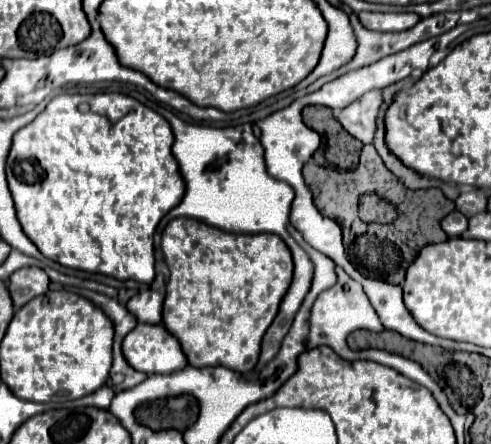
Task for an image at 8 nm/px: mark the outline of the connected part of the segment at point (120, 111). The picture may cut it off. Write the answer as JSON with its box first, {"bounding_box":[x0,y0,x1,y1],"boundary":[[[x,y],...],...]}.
{"bounding_box":[6,93,184,283],"boundary":[[[62,93],[58,97],[54,97],[32,123],[22,127],[14,135],[14,143],[12,143],[12,149],[8,155],[8,163],[6,163],[8,165],[6,177],[8,177],[10,193],[14,197],[16,215],[18,215],[18,221],[20,221],[24,233],[28,235],[28,239],[38,247],[38,251],[44,257],[48,257],[64,267],[90,271],[90,273],[102,273],[102,275],[110,275],[120,281],[134,279],[140,283],[152,283],[152,279],[154,279],[154,241],[152,241],[152,237],[154,237],[156,225],[172,207],[176,207],[182,201],[182,195],[184,195],[184,181],[182,181],[182,175],[180,175],[178,165],[170,151],[172,143],[174,143],[174,135],[172,135],[170,123],[128,95],[122,93],[96,93],[94,95]]]}

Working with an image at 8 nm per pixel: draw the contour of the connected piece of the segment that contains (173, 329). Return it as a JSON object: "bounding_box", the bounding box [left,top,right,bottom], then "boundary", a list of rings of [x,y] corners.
{"bounding_box":[160,219,294,373],"boundary":[[[172,219],[164,231],[162,231],[162,243],[160,243],[160,249],[164,253],[164,259],[166,259],[166,265],[168,265],[168,283],[166,283],[166,297],[164,297],[164,305],[162,305],[162,323],[166,325],[166,329],[178,337],[180,341],[180,347],[184,351],[184,355],[188,357],[188,365],[192,367],[208,367],[208,365],[222,365],[222,367],[228,367],[228,369],[234,369],[238,373],[248,373],[254,369],[256,361],[258,361],[258,355],[260,355],[260,341],[266,333],[266,329],[270,327],[270,323],[274,321],[276,313],[278,313],[278,307],[280,307],[280,301],[282,297],[286,295],[288,287],[290,287],[290,281],[292,281],[292,271],[294,271],[294,263],[292,263],[292,255],[288,251],[288,247],[284,245],[284,241],[278,237],[278,235],[268,235],[268,233],[260,233],[260,235],[236,235],[236,233],[226,233],[226,231],[220,231],[216,227],[210,227],[202,221],[196,221],[196,219]]]}

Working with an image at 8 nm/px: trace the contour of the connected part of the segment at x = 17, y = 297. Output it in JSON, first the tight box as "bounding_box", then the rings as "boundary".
{"bounding_box":[8,267,50,309],"boundary":[[[24,267],[10,275],[8,291],[16,309],[26,305],[32,297],[44,295],[48,291],[50,279],[40,267]]]}

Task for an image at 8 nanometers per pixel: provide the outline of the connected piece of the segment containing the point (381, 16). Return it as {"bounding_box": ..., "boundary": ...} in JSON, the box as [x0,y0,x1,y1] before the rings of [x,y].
{"bounding_box":[358,13,420,31],"boundary":[[[360,13],[358,15],[360,23],[366,29],[376,29],[376,31],[404,31],[416,25],[420,17],[416,13]]]}

